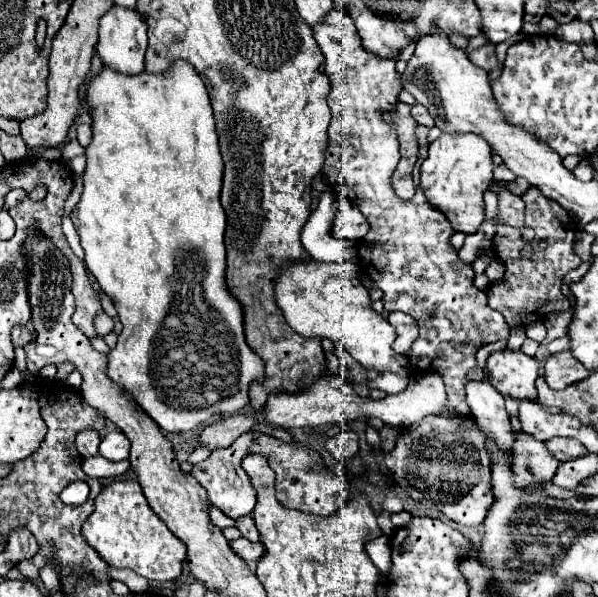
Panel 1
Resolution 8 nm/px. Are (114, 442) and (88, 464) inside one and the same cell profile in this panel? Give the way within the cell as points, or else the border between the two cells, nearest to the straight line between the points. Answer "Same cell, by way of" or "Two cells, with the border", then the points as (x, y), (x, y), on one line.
Two cells, with the border (100, 456), (103, 456), (105, 459), (108, 459), (112, 462), (119, 462), (128, 459)

